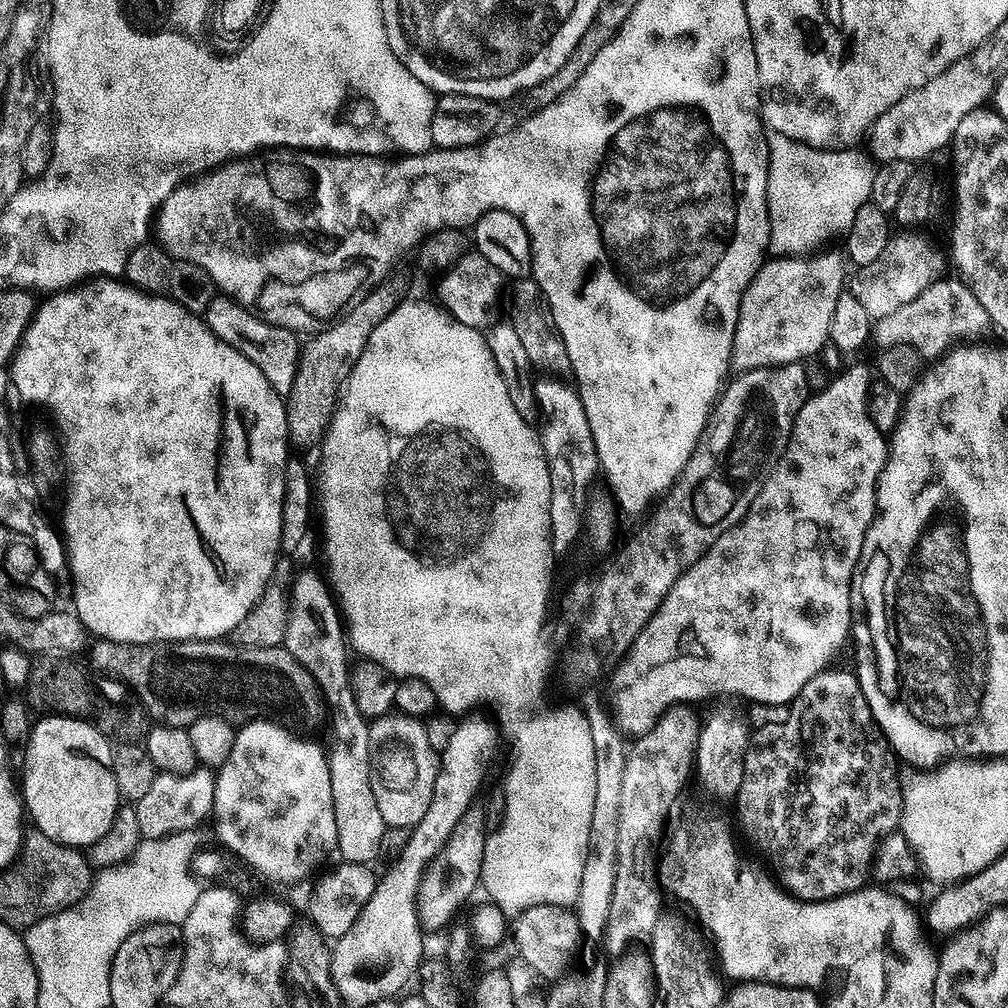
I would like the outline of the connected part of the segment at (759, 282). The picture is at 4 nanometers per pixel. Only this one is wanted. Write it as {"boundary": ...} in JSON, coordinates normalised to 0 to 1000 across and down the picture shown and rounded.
{"boundary":[[[811,249],[806,253],[759,257],[736,292],[732,323],[728,327],[726,355],[734,367],[767,365],[773,361],[802,359],[822,340],[827,304],[839,288],[836,253]]]}

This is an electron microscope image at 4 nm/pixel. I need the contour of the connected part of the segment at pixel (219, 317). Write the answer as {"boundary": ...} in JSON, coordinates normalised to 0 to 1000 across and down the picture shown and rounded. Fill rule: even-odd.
{"boundary":[[[216,292],[210,297],[208,304],[200,312],[200,316],[209,329],[220,335],[220,339],[224,339],[224,343],[232,343],[236,351],[244,351],[244,355],[248,355],[248,359],[252,359],[252,363],[260,367],[264,379],[268,379],[268,383],[276,392],[286,394],[292,383],[300,344],[295,330],[268,320],[249,305],[221,292]]]}

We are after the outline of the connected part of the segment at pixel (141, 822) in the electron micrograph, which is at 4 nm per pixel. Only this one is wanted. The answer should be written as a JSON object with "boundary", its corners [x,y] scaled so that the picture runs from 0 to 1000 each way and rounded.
{"boundary":[[[195,760],[185,770],[172,766],[159,766],[149,779],[149,785],[140,794],[134,795],[137,808],[137,823],[144,833],[156,833],[169,827],[189,825],[197,822],[201,813],[210,809],[214,771],[211,763]]]}

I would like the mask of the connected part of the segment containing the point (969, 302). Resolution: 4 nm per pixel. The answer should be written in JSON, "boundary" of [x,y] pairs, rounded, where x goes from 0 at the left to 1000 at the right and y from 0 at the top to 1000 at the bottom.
{"boundary":[[[951,276],[945,278],[926,277],[911,296],[903,296],[899,304],[891,304],[887,312],[879,312],[879,315],[868,318],[867,337],[873,340],[874,346],[888,341],[907,343],[918,358],[929,359],[941,347],[953,339],[968,339],[976,328],[981,328],[980,313],[974,308],[974,300],[966,296],[966,292]]]}

